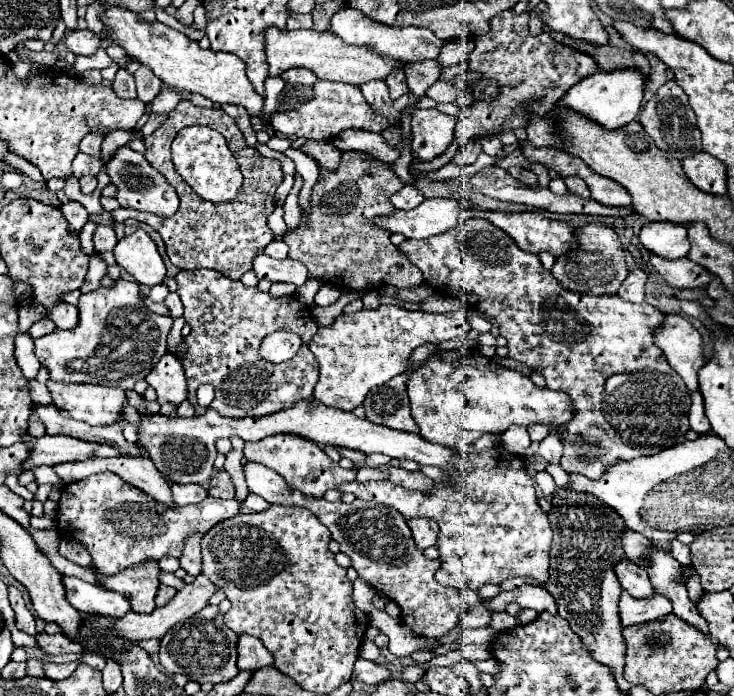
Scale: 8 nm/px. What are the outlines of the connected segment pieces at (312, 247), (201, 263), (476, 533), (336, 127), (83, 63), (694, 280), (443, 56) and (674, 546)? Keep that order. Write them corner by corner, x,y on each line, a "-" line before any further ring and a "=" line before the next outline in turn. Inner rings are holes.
348,151
342,153
340,167
328,175
320,171
320,177
310,193
310,213
300,215
300,223
294,231
284,233
284,243
288,245
288,257
306,265
308,277
318,279
340,289
354,291
376,291
384,285
394,285
402,289
418,289
422,281
422,271
414,267
406,255
398,251
390,241
390,231
374,225
374,219
394,211
390,195
400,191
404,183
390,169
374,167
366,159
=
182,99
176,105
176,109
170,111
168,119
150,137
144,139
144,143
146,143
144,157
150,161
152,167
156,167
156,171
160,171
168,179
168,183
174,185
174,189
180,197
180,207
174,217
156,217
152,213
138,213
132,209
118,207
116,211
110,211
112,219
116,223
122,223
128,217
132,217
136,221
144,221
150,227
154,227
166,243
166,253
168,253
170,261
178,269
206,267
206,269
216,269
224,277
240,279
246,271
252,269
252,259
258,253
262,253
264,247
274,239
266,225
266,219
270,215
270,206
274,207
272,204
274,204
276,187
282,181
282,171
278,171
280,163
266,159
256,149
250,149
244,143
244,137
242,137
240,129
236,127
234,119
228,117
222,109
216,109
216,107
202,109
202,107
196,107
188,99
-
190,125
214,125
214,129
226,137
228,147
230,147
232,155
236,157
236,161
242,169
242,175
244,175
244,185
242,185
242,191
236,195
236,199
232,199
228,203
218,203
218,205
204,201
196,191
192,191
192,187
188,187
188,183
174,169
172,157
170,157
172,139
176,137
176,133
180,129
190,127
=
474,445
454,447
454,449
456,449
456,455
468,461
472,471
464,473
458,467
450,467
446,469
450,481
436,481
432,491
428,493
404,489
400,485
394,485
392,481
366,481
366,483
352,481
352,483
344,483
340,491
354,493
358,499
364,499
364,501
376,501
386,507
392,507
398,513
402,513
406,521
416,517
434,519
440,525
440,539
436,541
436,549
440,553
440,563
442,563
440,569
436,571
436,581
444,587
476,591
486,583
498,585
514,577
532,577
538,581
540,587
546,587
548,569
550,569
552,529
534,493
534,471
528,469
528,465
522,459
508,453
502,445
484,449
480,453
474,451
=
318,79
312,87
314,97
302,103
298,109
292,111
274,111
272,113
272,127
280,127
280,133
286,137
304,137
304,139
336,139
346,129
364,129
372,133
382,133
384,129
392,127
394,123
390,119
384,119
382,115
376,115
370,111
362,91
356,85
344,85
336,81
322,81
=
98,49
94,55
90,55
90,57
76,57
76,71
78,73
82,73
82,71
86,71
86,69
104,69
104,67
110,67
110,65
118,65
116,61
112,61
106,53
104,53
104,49
=
650,255
650,265
662,275
662,279
676,289
692,289
692,287
706,287
710,283
710,275
704,267
692,263
690,259
678,261
664,261
656,255
=
456,39
456,41
446,41
440,55
436,57
438,65
444,69
444,67
452,67
456,63
462,63
464,59
470,57
472,53
472,47
474,47
474,41
472,39
=
678,539
670,541
670,553
682,563
682,565
690,565
690,549
688,545
682,545

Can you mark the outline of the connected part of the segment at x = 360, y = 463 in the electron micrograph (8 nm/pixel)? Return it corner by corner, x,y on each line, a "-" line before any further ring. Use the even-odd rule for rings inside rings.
336,447
336,449
338,449
338,453
340,453
340,457
350,459
356,467
364,467
364,465
366,465
368,455
364,455
362,451
352,451
352,449
346,449
346,447

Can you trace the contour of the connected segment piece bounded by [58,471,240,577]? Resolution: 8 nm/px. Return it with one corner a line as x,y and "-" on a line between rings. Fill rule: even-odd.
108,471
92,475
88,479
82,479
80,483
66,485
62,489
62,497
60,497
58,505
60,505
60,509
58,509
58,531
60,531
60,535
66,539
80,541
90,551
98,573
102,573
106,577
118,575
120,571
124,571
132,565
140,565
146,561
160,561
166,555
180,557
184,541
188,535
192,535
196,531
206,533
218,521
230,519
240,511
240,503
236,499
224,501
224,499
216,499
216,497
207,497
198,505
186,505
184,513
172,513
172,509
160,505
158,501
154,501
150,495
146,495
138,487
124,483
124,479
120,479
118,475
112,475

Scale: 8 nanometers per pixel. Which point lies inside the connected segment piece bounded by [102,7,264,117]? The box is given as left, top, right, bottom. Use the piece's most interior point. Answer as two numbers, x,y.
180,62

